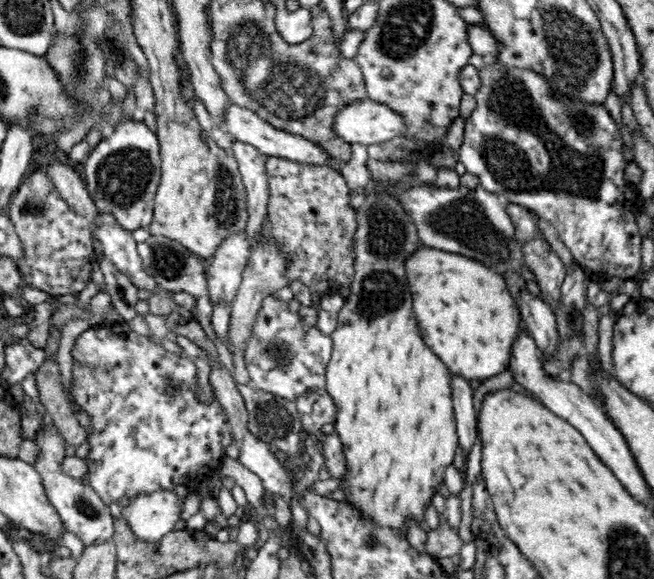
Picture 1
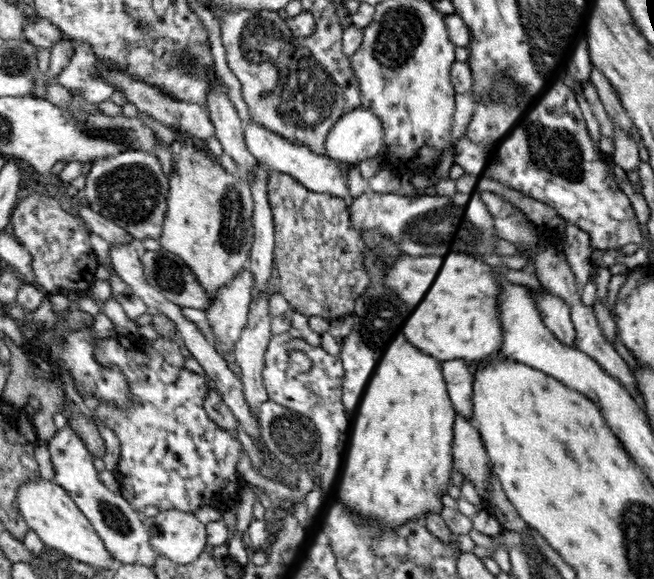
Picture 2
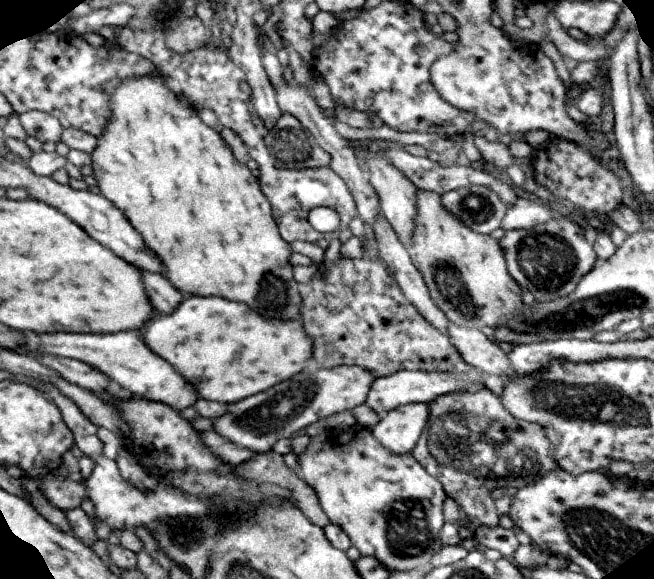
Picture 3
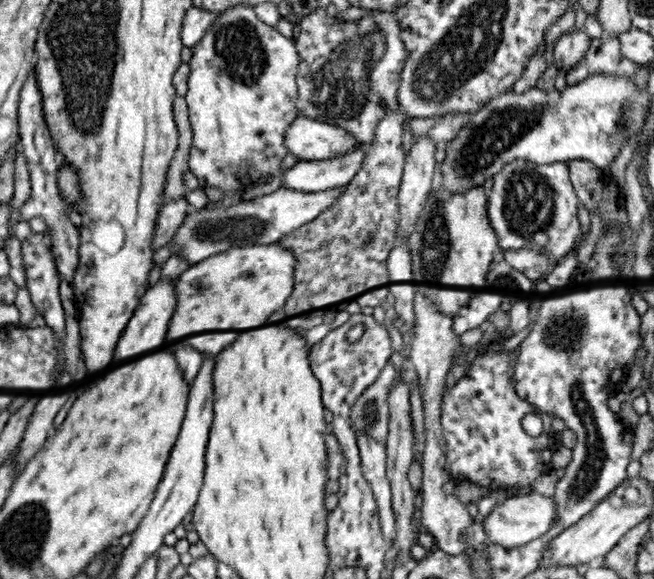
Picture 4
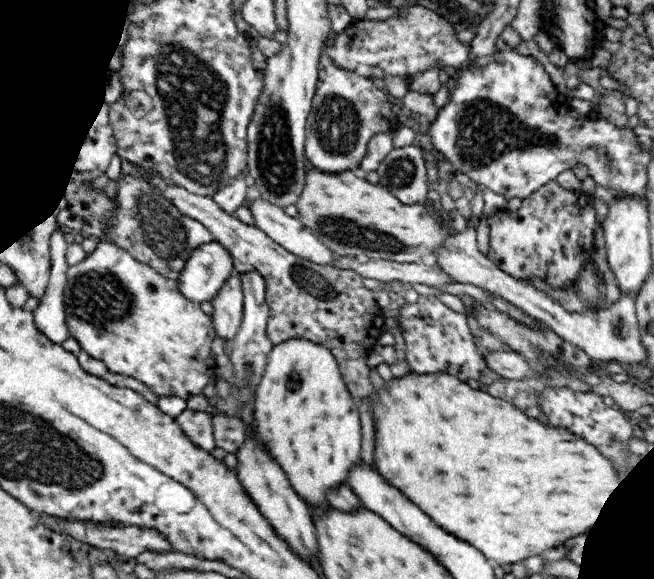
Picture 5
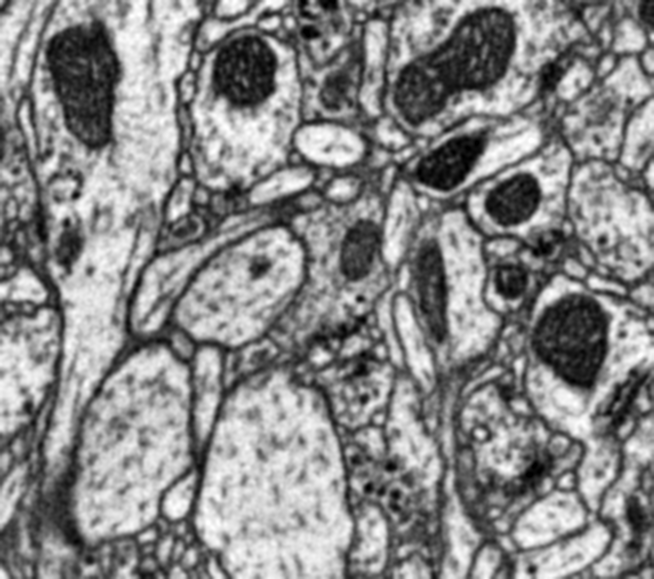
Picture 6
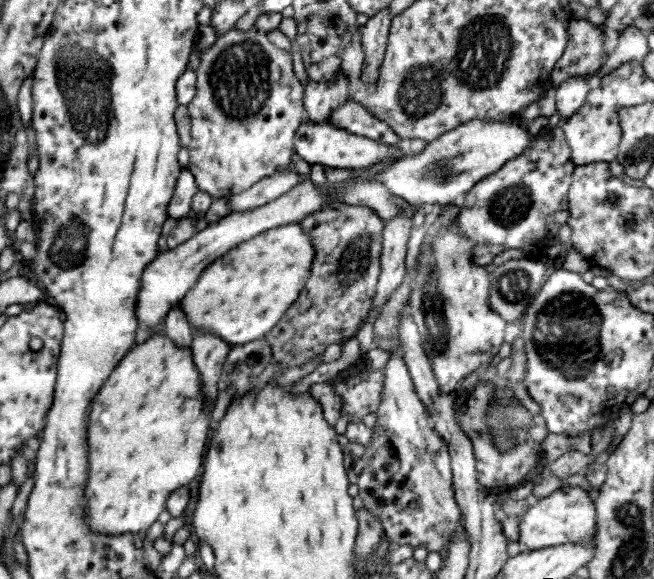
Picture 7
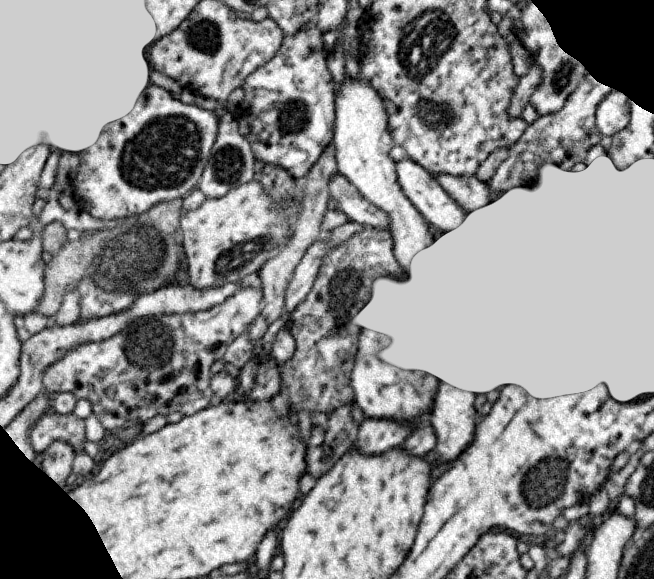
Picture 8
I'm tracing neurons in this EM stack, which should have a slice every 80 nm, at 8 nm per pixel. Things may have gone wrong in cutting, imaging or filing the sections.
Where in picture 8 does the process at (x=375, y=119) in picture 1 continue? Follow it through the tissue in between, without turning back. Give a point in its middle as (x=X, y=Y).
(x=438, y=210)

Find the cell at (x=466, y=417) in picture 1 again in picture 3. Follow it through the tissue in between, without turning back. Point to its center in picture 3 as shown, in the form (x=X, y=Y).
(x=164, y=297)

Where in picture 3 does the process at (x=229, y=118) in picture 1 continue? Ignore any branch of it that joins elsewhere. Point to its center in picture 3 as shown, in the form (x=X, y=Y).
(x=402, y=388)

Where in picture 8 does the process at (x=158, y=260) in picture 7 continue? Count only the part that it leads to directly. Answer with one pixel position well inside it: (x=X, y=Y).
(x=362, y=139)

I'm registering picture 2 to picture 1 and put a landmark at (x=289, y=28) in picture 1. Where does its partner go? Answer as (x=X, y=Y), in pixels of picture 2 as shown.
(x=295, y=27)

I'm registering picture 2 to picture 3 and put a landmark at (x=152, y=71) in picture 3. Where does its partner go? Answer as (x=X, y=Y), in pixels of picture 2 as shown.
(x=339, y=552)

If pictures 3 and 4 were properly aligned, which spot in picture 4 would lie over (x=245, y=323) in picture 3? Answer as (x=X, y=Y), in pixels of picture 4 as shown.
(x=240, y=319)

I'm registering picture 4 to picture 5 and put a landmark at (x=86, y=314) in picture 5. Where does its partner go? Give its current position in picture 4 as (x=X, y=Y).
(x=219, y=53)

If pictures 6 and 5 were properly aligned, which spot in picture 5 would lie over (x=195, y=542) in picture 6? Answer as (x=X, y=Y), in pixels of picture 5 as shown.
(x=518, y=568)

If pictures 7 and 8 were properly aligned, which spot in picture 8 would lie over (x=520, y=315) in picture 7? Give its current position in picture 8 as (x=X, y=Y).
(x=203, y=178)

